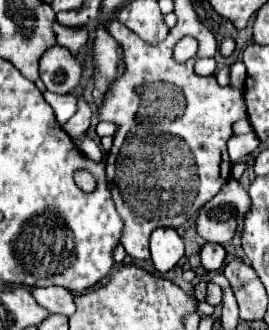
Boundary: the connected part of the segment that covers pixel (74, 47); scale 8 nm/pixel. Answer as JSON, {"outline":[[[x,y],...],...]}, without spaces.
{"outline":[[[53,24],[53,32],[57,38],[57,46],[67,48],[71,54],[77,54],[81,50],[81,46],[87,44],[87,28],[65,28],[61,24]]]}

